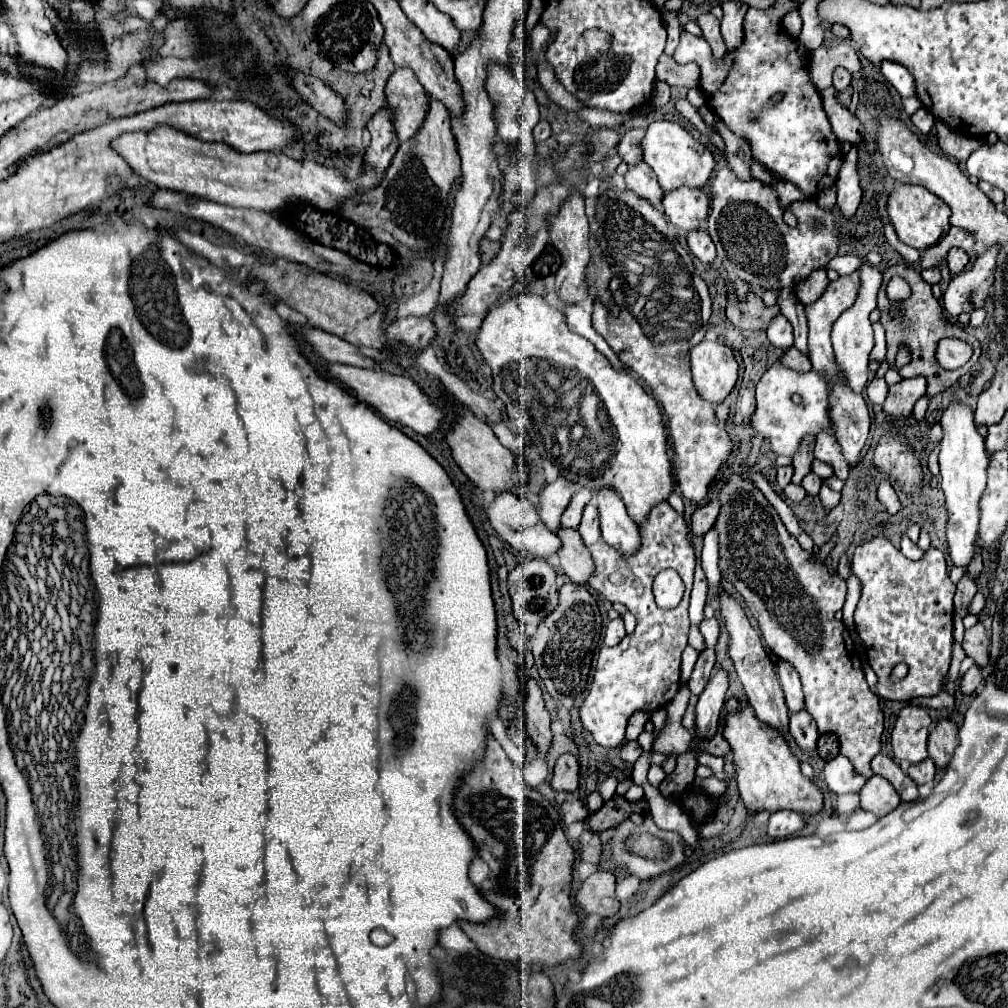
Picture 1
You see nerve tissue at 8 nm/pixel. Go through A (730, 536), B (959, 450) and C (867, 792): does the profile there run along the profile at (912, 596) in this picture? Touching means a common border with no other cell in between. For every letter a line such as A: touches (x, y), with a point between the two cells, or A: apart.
A: touches (878, 695)
B: touches (947, 557)
C: apart

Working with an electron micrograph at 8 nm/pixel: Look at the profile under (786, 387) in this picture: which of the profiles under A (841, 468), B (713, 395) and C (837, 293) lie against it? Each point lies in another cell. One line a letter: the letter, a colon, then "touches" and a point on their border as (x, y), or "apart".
A: touches (826, 432)
B: apart
C: touches (823, 374)

